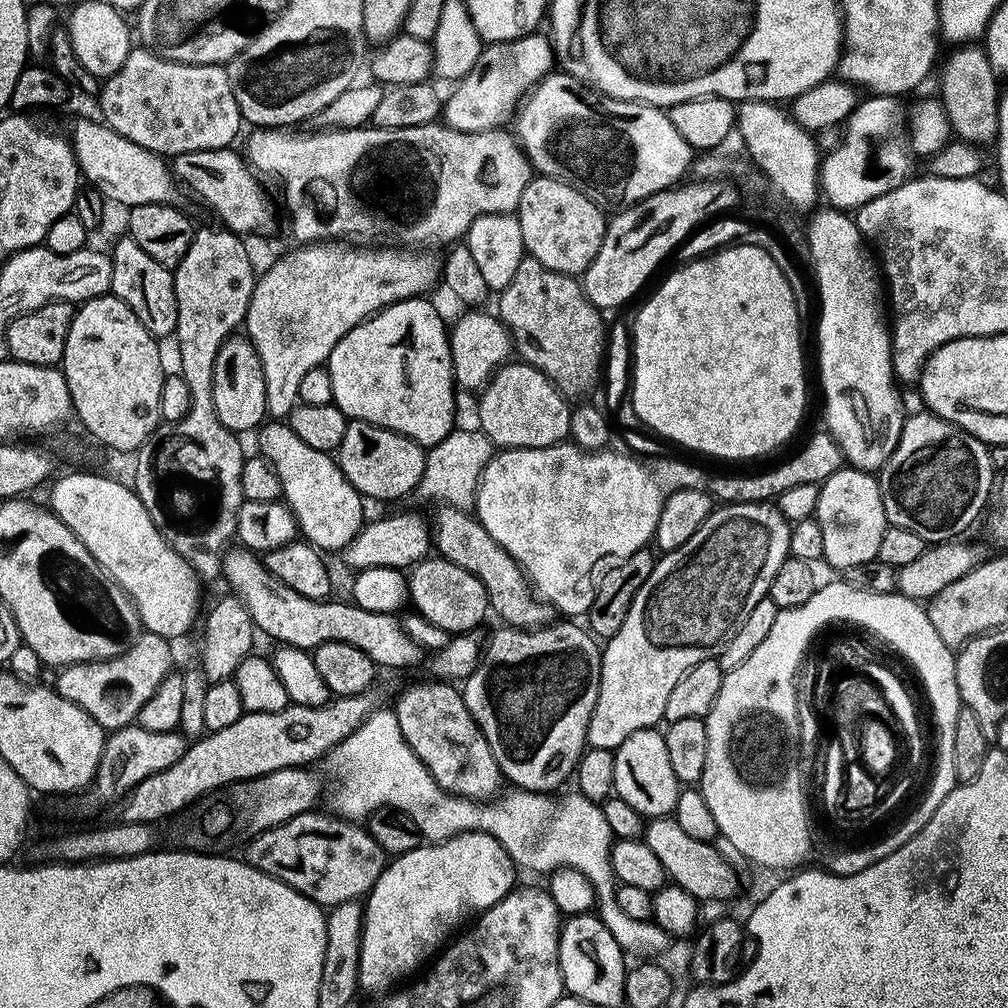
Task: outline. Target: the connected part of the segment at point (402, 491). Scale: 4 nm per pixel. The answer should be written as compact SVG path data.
M349 420L338 449L338 463L345 478L361 497L372 500L400 500L415 493L422 478L425 449L389 428L370 422Z

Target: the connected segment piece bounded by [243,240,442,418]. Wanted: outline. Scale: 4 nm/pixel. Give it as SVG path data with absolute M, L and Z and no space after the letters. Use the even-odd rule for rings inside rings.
M325 240L323 242L308 242L303 246L296 246L289 256L284 256L281 260L276 260L269 266L265 272L259 273L256 285L254 286L254 294L250 298L250 306L248 307L248 316L244 319L243 327L248 328L246 331L247 339L251 340L256 347L258 358L262 362L262 370L266 378L266 406L268 407L267 415L272 418L287 418L299 401L298 385L302 383L302 377L315 368L321 367L327 361L328 356L334 350L334 346L338 346L338 342L346 334L350 334L350 330L354 330L354 326L358 326L369 316L374 316L389 304L397 304L399 300L410 300L413 298L423 297L428 294L435 284L441 279L441 261L437 258L432 250L413 250L408 246L372 246L376 248L364 248L368 246L353 246L348 242L337 242L335 240Z

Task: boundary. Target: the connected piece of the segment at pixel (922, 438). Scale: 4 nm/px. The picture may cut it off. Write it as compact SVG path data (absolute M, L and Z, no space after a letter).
M919 410L905 419L901 437L894 452L878 472L882 506L889 524L902 526L902 530L914 530L918 538L929 545L942 544L965 535L964 531L981 519L984 503L994 492L994 469L988 453L989 445L974 438L966 430L938 418L933 412Z

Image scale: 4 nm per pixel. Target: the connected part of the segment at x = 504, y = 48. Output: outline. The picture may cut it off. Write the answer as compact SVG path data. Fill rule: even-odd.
M529 34L497 44L485 43L474 70L455 85L442 104L442 120L459 132L491 132L513 119L528 93L553 71L556 53L547 35Z

